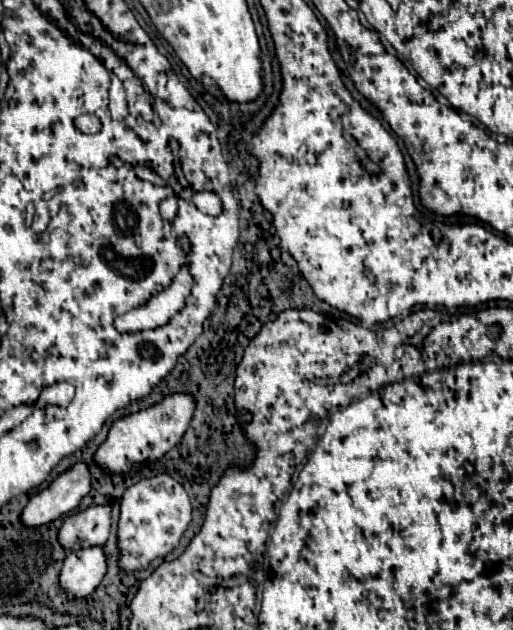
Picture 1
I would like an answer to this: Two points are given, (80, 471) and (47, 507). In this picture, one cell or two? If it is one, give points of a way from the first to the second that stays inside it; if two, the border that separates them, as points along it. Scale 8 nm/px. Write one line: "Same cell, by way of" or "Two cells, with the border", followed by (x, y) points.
Same cell, by way of (64, 488)

